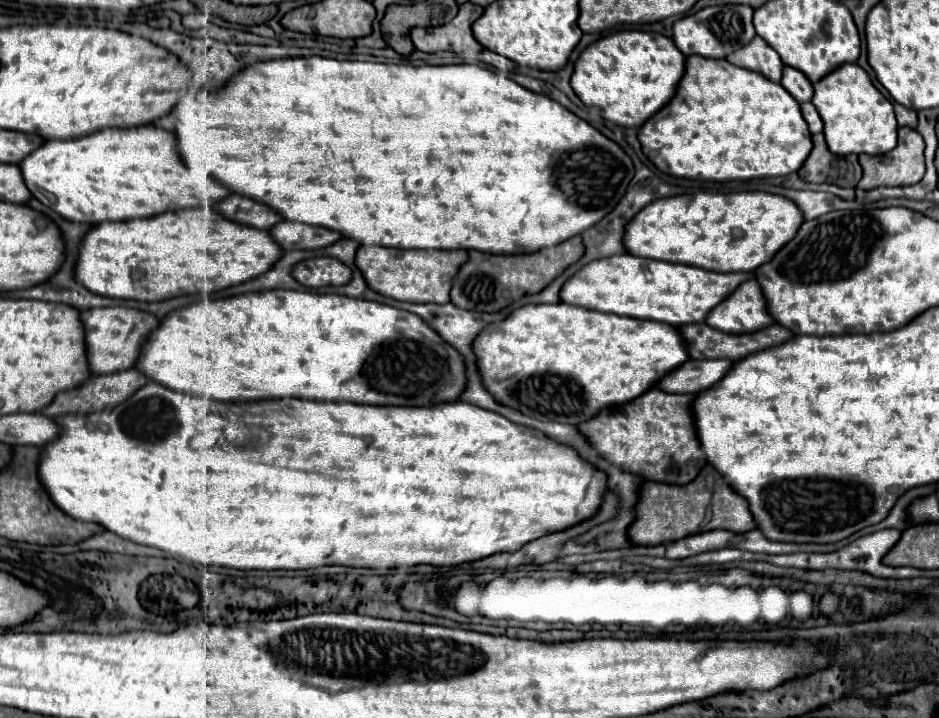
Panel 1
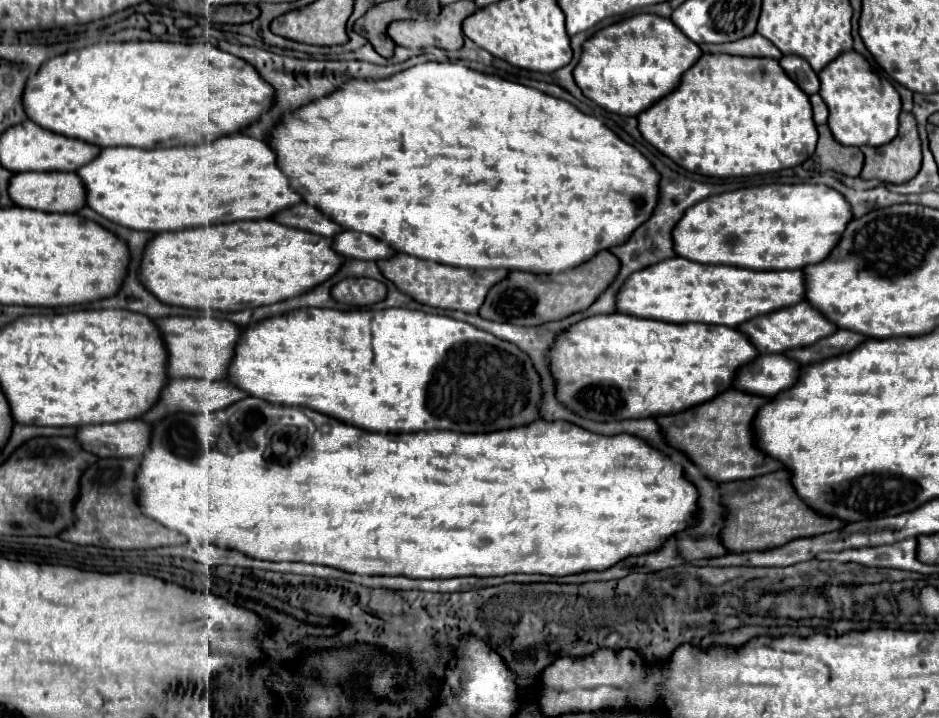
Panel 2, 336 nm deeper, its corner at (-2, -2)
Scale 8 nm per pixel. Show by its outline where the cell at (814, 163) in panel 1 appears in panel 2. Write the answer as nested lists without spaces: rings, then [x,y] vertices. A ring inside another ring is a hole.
[[[828,124],[818,126],[818,132],[820,132],[820,140],[818,140],[818,148],[814,154],[816,164],[822,170],[834,170],[834,172],[842,172],[848,176],[858,176],[864,164],[864,156],[860,148],[842,146],[840,142],[836,142]],[[858,160],[860,160],[860,168],[858,168]]]

